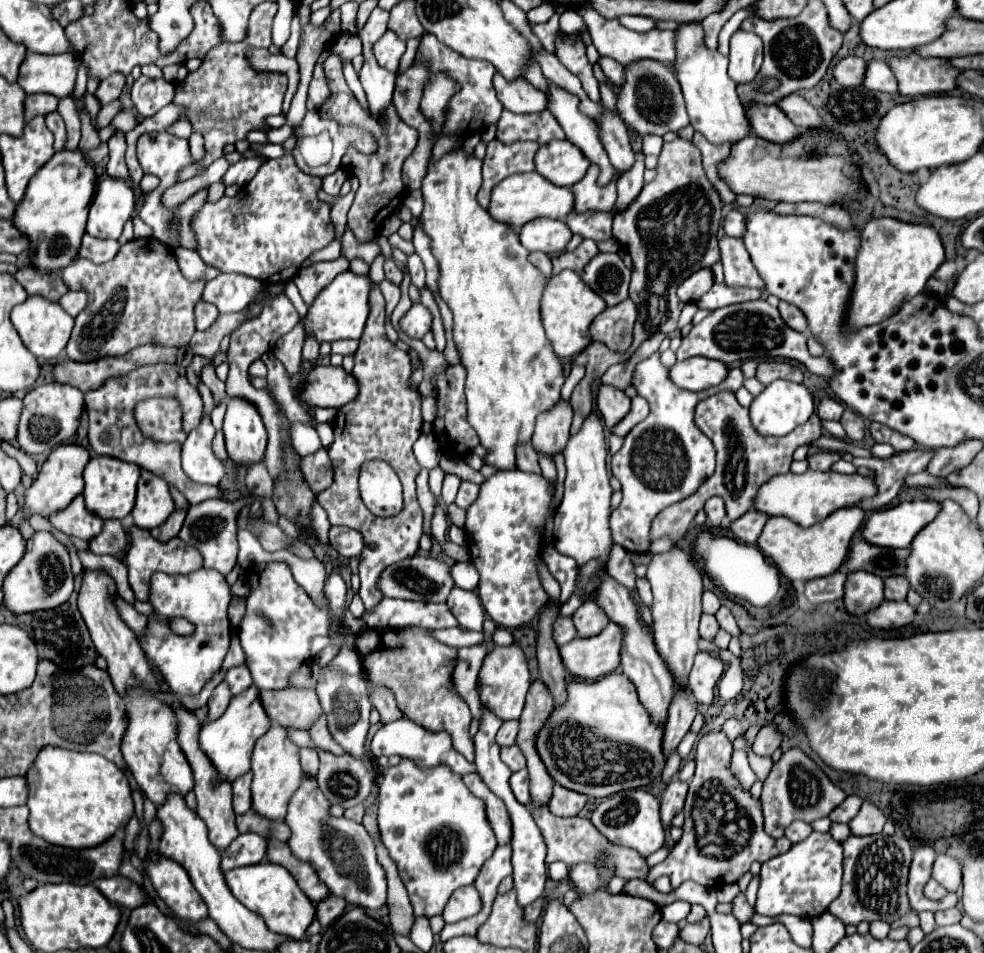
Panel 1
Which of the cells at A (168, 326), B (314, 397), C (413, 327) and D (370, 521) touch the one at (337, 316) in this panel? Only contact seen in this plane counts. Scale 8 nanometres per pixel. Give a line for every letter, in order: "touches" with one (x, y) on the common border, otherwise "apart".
A: apart
B: apart
C: apart
D: touches (368, 311)

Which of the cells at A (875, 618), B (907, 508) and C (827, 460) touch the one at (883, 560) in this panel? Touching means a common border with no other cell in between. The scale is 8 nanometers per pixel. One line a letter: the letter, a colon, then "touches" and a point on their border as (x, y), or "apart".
A: apart
B: touches (880, 546)
C: apart

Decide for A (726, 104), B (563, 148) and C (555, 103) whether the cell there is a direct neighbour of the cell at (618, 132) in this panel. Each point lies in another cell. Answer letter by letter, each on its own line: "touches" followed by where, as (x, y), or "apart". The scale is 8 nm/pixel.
A: apart
B: apart
C: touches (603, 147)

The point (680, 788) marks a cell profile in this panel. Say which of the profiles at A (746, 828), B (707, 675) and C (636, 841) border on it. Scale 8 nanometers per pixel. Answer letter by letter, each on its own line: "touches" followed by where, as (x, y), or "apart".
A: touches (686, 796)
B: apart
C: touches (660, 813)

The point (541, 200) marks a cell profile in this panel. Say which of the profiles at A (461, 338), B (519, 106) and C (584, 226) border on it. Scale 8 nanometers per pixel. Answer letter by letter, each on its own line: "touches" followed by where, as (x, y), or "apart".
A: touches (500, 221)
B: apart
C: touches (569, 212)

